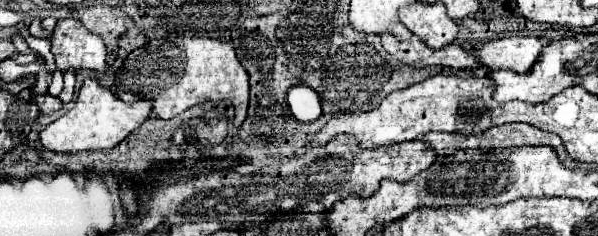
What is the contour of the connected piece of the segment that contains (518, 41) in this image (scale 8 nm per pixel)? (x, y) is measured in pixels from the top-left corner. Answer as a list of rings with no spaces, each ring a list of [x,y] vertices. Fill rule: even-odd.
[[[507,37],[477,45],[473,53],[479,55],[481,65],[491,71],[511,69],[515,73],[527,73],[548,44],[533,37]]]

